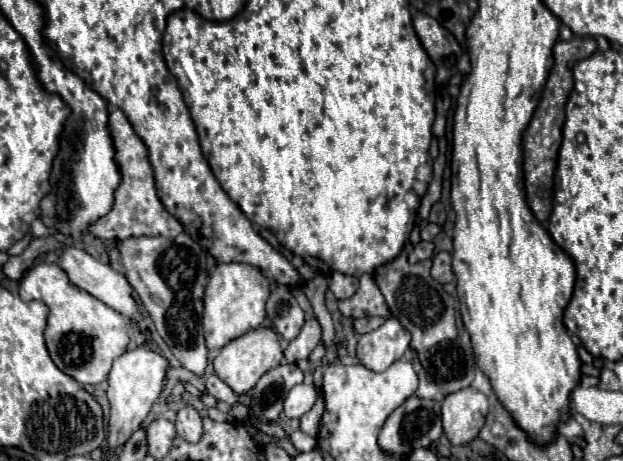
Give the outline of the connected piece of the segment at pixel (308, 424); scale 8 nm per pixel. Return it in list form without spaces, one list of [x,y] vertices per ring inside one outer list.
[[[323,397],[317,399],[317,403],[311,407],[311,411],[307,411],[303,417],[301,417],[301,431],[309,433],[309,435],[317,435],[319,431],[319,423],[321,423],[321,413],[323,413]]]

